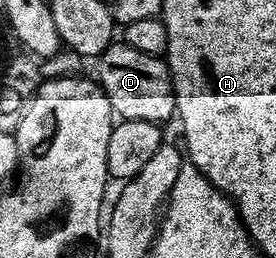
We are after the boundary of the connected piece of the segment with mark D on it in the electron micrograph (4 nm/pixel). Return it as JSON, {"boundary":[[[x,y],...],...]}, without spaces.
{"boundary":[[[125,42],[109,44],[96,58],[98,64],[97,83],[102,85],[102,92],[108,98],[110,109],[114,111],[115,117],[123,120],[143,120],[161,125],[162,120],[175,115],[174,107],[174,81],[170,78],[170,65],[165,59],[152,54],[143,54],[141,50],[132,50]]]}

